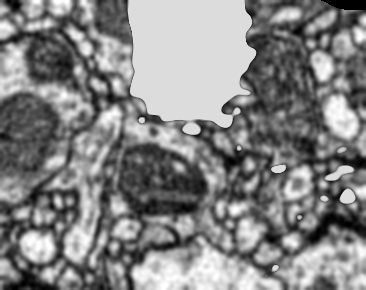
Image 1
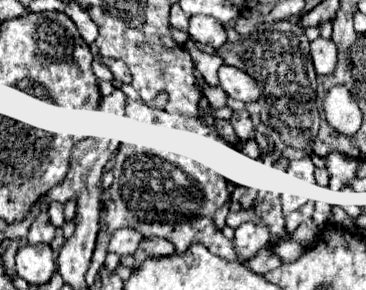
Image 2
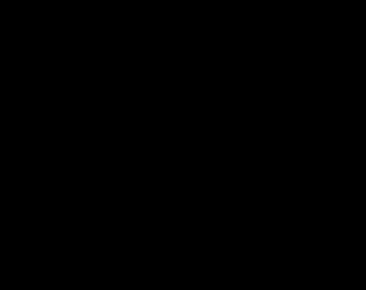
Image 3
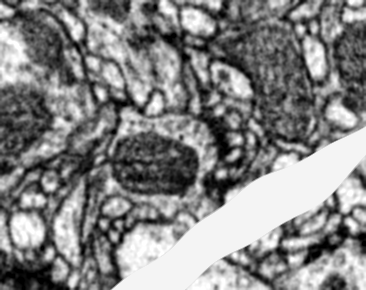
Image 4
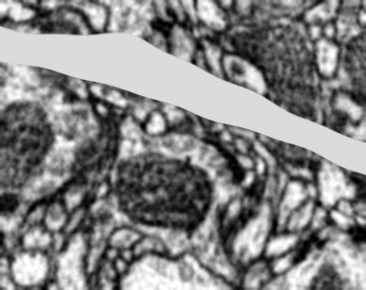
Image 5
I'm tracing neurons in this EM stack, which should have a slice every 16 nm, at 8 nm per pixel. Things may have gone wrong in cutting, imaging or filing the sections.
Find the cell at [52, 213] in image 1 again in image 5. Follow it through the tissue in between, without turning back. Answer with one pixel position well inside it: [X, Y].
[37, 237]

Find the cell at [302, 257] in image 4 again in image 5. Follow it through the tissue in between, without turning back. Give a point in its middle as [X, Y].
[283, 263]

